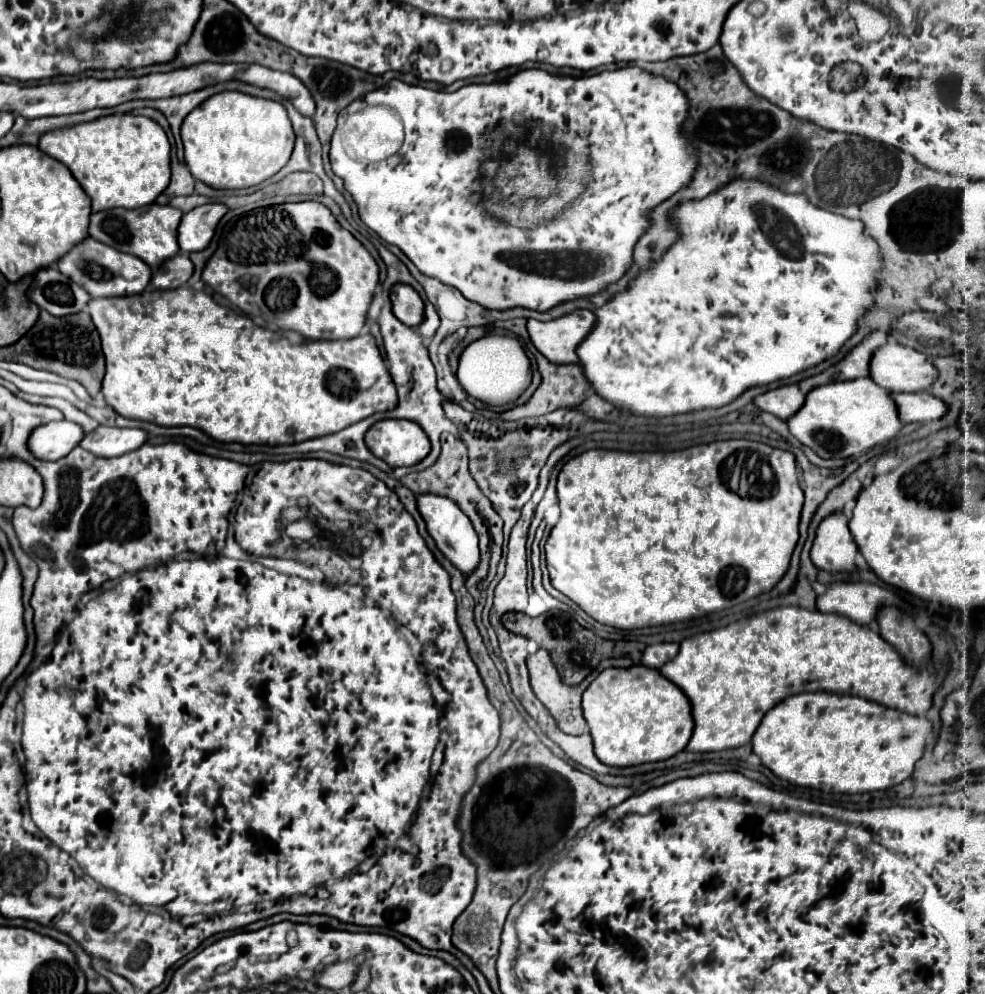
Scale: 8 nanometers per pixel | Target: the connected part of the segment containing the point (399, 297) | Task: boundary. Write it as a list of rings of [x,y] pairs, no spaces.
[[[394,284],[392,286],[392,310],[396,314],[396,318],[408,326],[418,326],[422,322],[422,314],[424,314],[424,304],[418,296],[418,292],[408,286],[408,284]]]

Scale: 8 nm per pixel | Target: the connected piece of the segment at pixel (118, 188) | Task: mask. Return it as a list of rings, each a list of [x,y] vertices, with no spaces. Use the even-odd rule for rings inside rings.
[[[112,114],[40,136],[38,148],[70,168],[92,200],[92,212],[152,204],[170,182],[170,144],[158,122],[146,116]]]

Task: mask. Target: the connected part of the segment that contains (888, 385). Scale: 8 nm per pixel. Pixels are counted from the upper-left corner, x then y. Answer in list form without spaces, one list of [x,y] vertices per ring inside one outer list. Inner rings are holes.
[[[892,342],[872,356],[870,378],[892,394],[926,392],[938,378],[938,370],[922,352]]]

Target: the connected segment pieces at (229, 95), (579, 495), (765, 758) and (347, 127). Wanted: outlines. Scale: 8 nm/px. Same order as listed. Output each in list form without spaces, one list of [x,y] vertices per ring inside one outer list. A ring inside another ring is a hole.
[[[236,90],[220,92],[216,96],[210,96],[200,104],[200,108],[194,108],[180,128],[182,142],[184,142],[184,160],[196,180],[202,180],[204,184],[212,188],[248,188],[264,182],[266,178],[274,176],[290,158],[290,152],[294,148],[294,132],[292,124],[288,120],[286,108],[268,98],[258,98],[250,94],[242,94]]]
[[[724,440],[702,446],[692,446],[680,452],[614,452],[614,450],[588,450],[576,458],[570,458],[558,476],[558,502],[560,520],[552,528],[546,542],[546,566],[552,586],[576,602],[588,616],[600,624],[636,630],[646,626],[662,626],[674,622],[686,622],[702,618],[712,612],[720,612],[742,604],[754,596],[772,590],[788,572],[792,552],[798,542],[800,508],[804,504],[804,492],[798,486],[796,460],[792,452],[778,450],[752,440]]]
[[[806,692],[766,712],[752,736],[752,752],[774,776],[794,786],[862,794],[886,790],[910,778],[930,736],[932,722],[924,714],[908,716],[856,696]]]
[[[636,66],[620,68],[620,70],[614,70],[614,72],[600,72],[600,74],[592,74],[592,76],[584,76],[584,78],[552,76],[552,74],[544,72],[544,70],[522,70],[522,72],[514,74],[506,82],[468,84],[468,86],[462,86],[460,90],[456,90],[456,92],[438,92],[438,90],[428,90],[428,88],[422,88],[422,86],[410,86],[410,84],[404,84],[400,80],[392,80],[390,84],[386,84],[386,86],[382,86],[382,88],[378,88],[378,90],[362,96],[362,98],[358,98],[356,102],[352,102],[346,108],[346,115],[342,116],[340,114],[338,116],[334,136],[332,136],[330,162],[332,162],[334,174],[344,180],[346,190],[352,194],[354,202],[358,204],[358,212],[360,212],[362,222],[368,228],[372,228],[388,244],[398,246],[416,264],[416,268],[420,272],[424,272],[426,276],[438,278],[444,284],[450,284],[454,288],[458,288],[468,300],[478,302],[478,304],[482,304],[484,308],[490,308],[490,310],[506,310],[506,308],[522,306],[522,308],[530,308],[530,310],[540,310],[542,312],[542,310],[548,310],[548,308],[552,308],[552,306],[556,306],[560,302],[596,294],[602,288],[606,288],[610,282],[616,282],[628,270],[628,266],[632,262],[632,248],[634,248],[636,240],[644,234],[644,230],[648,228],[646,214],[656,204],[660,204],[662,200],[666,200],[668,196],[678,192],[684,184],[688,184],[692,174],[694,174],[696,148],[690,146],[688,140],[680,132],[680,124],[686,118],[686,112],[688,112],[688,100],[686,100],[686,96],[682,94],[682,90],[674,82],[664,80],[660,76],[650,76],[648,72],[644,72],[644,70],[636,68]],[[534,128],[542,128],[544,130],[544,138],[552,140],[552,144],[566,144],[566,146],[570,144],[570,148],[586,148],[588,150],[588,158],[590,158],[590,166],[592,166],[592,180],[590,180],[586,192],[582,192],[576,198],[576,202],[572,202],[564,210],[564,214],[560,214],[560,220],[556,220],[554,224],[540,222],[540,226],[516,228],[516,226],[510,226],[504,220],[498,220],[496,216],[492,216],[487,212],[484,213],[478,208],[481,202],[478,201],[476,203],[476,197],[468,197],[465,203],[458,207],[457,194],[464,192],[468,178],[472,182],[482,178],[482,166],[484,166],[486,160],[490,160],[490,156],[492,156],[490,152],[498,150],[498,146],[506,138],[514,138],[518,142],[528,140],[528,136],[530,136],[530,132]]]

